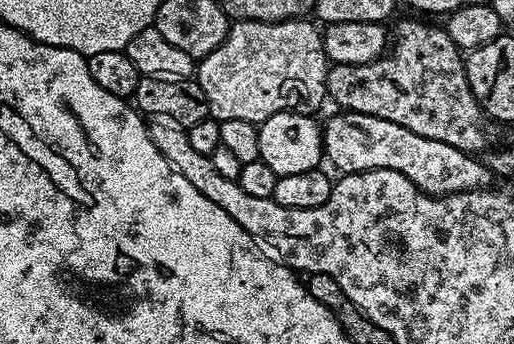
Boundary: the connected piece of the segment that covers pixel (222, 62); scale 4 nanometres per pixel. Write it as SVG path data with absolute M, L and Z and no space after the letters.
M309 18L230 23L227 38L211 54L200 57L195 68L196 82L207 94L209 116L219 121L243 118L243 122L260 126L271 114L316 113L316 108L327 100L325 83L331 67L321 41L322 29L316 26Z

